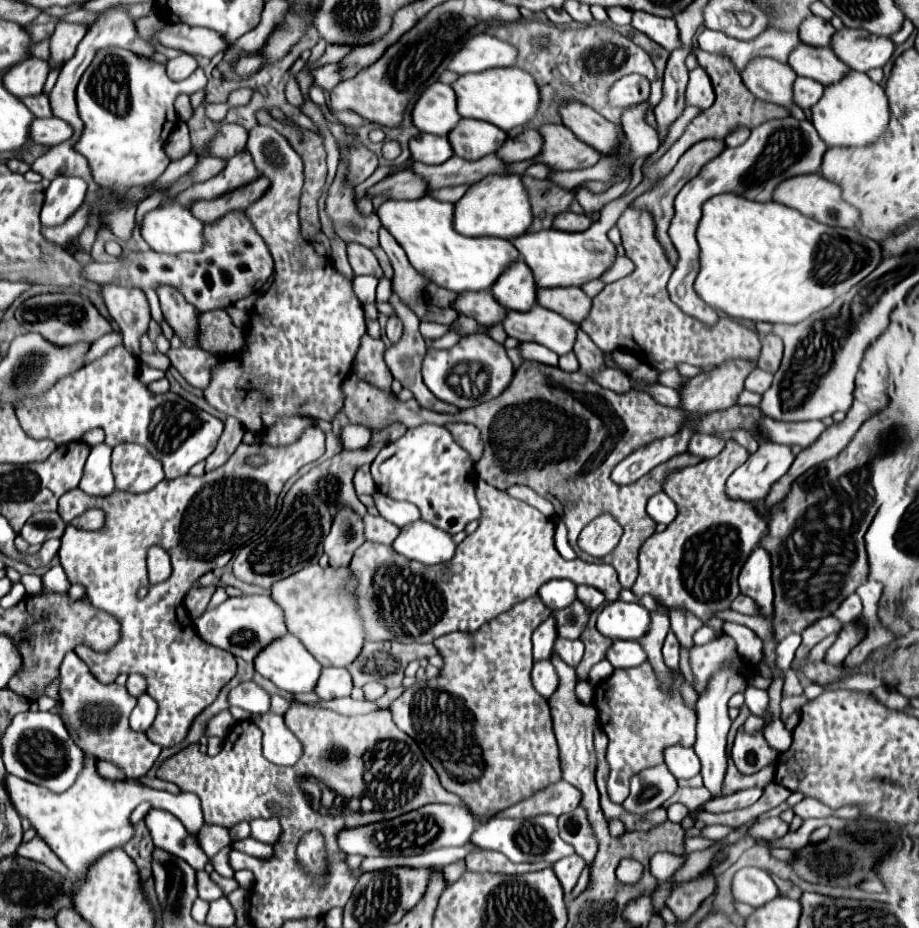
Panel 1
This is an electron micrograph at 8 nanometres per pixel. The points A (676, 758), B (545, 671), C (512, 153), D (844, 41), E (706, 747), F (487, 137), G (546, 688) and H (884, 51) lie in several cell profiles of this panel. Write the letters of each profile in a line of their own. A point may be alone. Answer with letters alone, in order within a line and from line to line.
A
B G
C
D H
E
F

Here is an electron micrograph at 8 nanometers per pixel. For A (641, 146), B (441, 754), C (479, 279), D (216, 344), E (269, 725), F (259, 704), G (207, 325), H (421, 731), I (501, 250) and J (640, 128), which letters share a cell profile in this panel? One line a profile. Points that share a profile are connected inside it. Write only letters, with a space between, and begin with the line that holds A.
A J
B H
C I
D G
E
F

